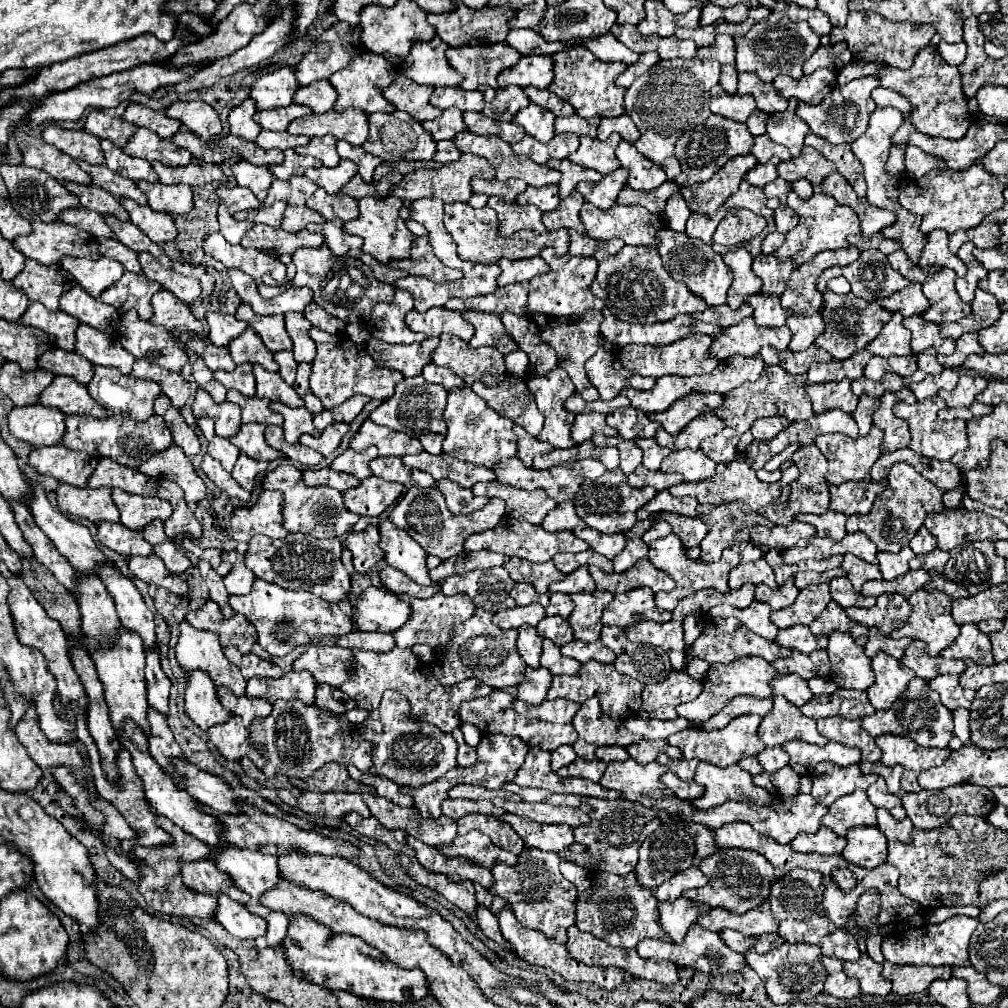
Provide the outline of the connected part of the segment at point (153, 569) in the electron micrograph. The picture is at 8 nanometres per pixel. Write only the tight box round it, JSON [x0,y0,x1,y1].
[128,555,188,595]

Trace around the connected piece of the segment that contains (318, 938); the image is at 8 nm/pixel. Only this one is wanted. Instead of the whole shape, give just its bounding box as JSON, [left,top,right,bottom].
[282,915,430,1003]

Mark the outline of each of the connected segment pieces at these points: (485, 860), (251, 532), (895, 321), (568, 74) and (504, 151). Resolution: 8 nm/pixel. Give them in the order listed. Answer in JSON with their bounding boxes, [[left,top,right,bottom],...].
[[438,831,518,869],[232,491,284,543],[866,313,910,357],[548,45,626,119],[454,131,560,187]]

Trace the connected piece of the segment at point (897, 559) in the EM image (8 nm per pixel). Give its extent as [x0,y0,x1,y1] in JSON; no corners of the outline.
[878,547,914,581]

